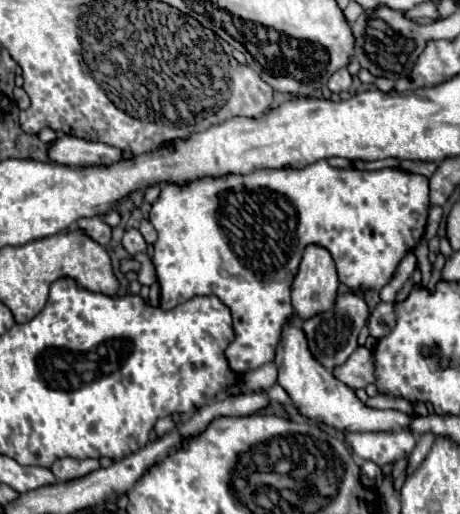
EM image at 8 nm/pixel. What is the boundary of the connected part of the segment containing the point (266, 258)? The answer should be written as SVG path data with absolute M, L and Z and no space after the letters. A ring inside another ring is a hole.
M325 159L301 169L257 169L249 175L229 173L225 177L201 177L183 185L163 183L161 193L149 213L149 221L157 229L153 265L161 285L161 307L173 309L177 305L177 295L179 301L187 301L195 295L215 293L225 305L229 305L233 313L235 341L225 351L229 365L235 373L247 373L261 367L263 363L273 361L275 357L281 329L291 317L291 293L287 279L293 279L297 273L301 255L309 243L329 249L337 263L341 283L353 291L379 291L391 281L407 249L413 249L423 237L427 211L427 177L401 169L335 169Z

